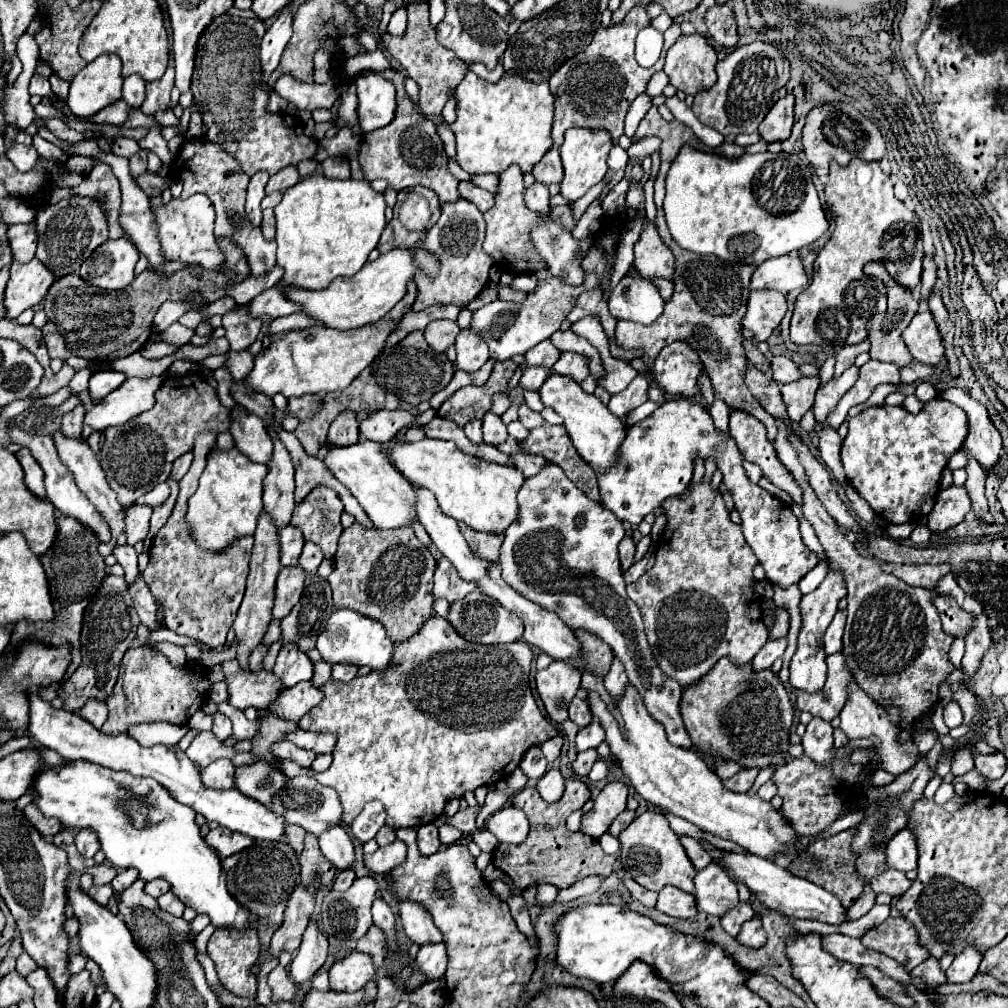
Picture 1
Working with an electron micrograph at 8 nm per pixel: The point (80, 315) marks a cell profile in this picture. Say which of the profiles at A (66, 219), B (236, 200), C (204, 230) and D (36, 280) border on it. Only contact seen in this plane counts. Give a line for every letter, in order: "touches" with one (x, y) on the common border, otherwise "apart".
A: touches (66, 274)
B: touches (240, 249)
C: touches (225, 265)
D: touches (47, 291)

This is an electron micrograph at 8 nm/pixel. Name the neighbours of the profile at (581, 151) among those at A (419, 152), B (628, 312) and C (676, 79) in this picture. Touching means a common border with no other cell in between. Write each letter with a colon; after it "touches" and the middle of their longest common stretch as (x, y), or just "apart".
A: apart
B: apart
C: apart

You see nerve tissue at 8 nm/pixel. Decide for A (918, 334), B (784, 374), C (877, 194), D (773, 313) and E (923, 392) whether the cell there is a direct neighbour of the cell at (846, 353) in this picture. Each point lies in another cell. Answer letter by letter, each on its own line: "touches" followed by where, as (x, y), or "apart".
A: apart
B: apart
C: touches (854, 343)
D: apart
E: apart

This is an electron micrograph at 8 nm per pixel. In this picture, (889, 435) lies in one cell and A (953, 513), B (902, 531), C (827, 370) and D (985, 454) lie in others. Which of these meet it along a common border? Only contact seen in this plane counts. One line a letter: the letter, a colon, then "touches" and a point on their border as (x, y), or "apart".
A: touches (933, 505)
B: touches (903, 522)
C: apart
D: touches (963, 410)

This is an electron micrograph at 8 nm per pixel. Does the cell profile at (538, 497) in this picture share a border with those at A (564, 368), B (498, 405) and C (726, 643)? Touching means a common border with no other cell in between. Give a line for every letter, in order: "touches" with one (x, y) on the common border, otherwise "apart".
A: apart
B: apart
C: touches (648, 640)

